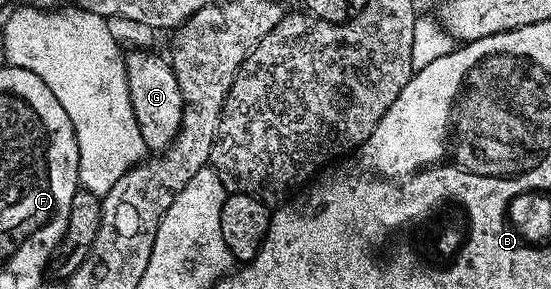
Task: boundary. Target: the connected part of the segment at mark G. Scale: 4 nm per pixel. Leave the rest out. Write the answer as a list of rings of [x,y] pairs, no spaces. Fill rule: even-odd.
[[[134,49],[125,54],[126,74],[128,75],[128,95],[132,99],[132,111],[140,127],[140,139],[144,139],[147,150],[157,155],[176,139],[184,115],[184,99],[180,95],[180,83],[176,83],[174,68],[169,60],[158,53],[145,53]]]

